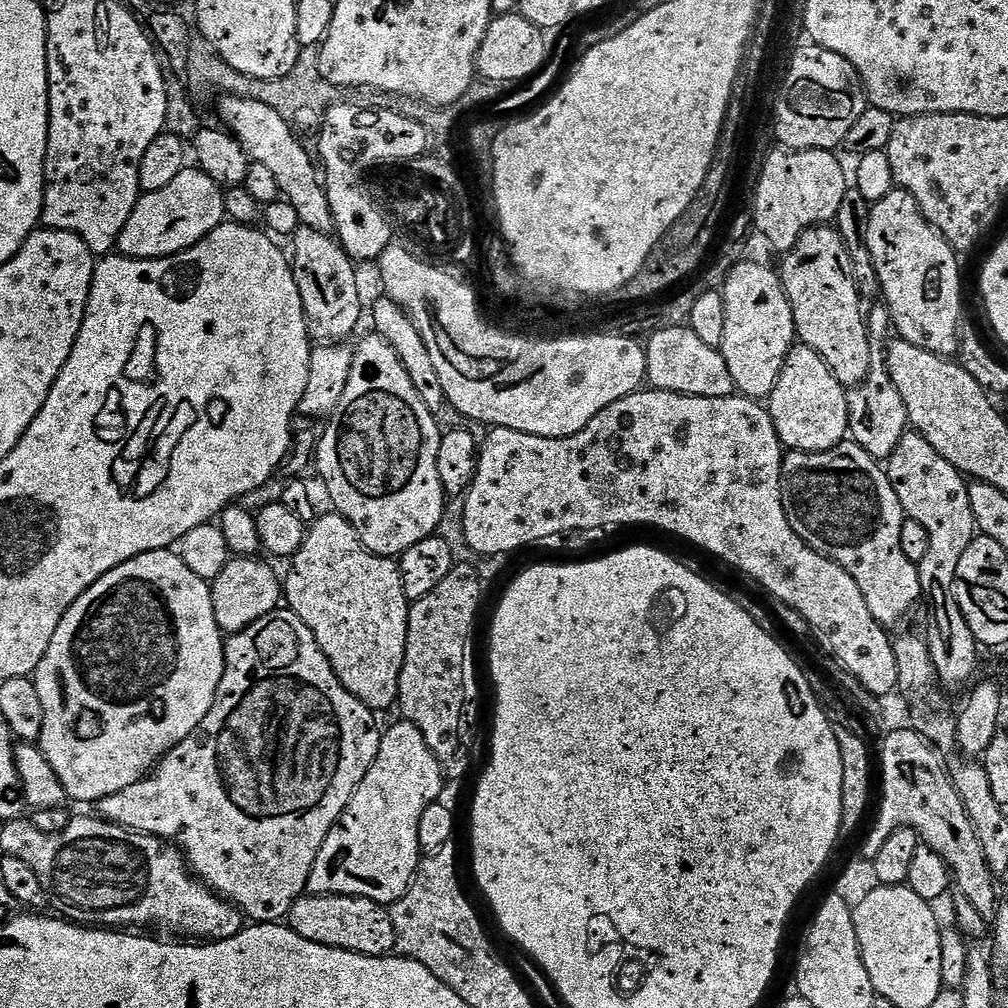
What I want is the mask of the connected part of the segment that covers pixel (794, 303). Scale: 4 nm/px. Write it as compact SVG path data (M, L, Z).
M817 226L809 228L798 238L798 242L791 252L783 257L784 292L794 314L796 335L799 343L813 348L826 362L826 366L838 378L838 382L845 386L855 386L863 382L870 370L872 361L872 342L868 339L868 325L866 312L860 309L860 292L856 289L856 280L852 277L852 256L839 236L837 229L832 226Z

